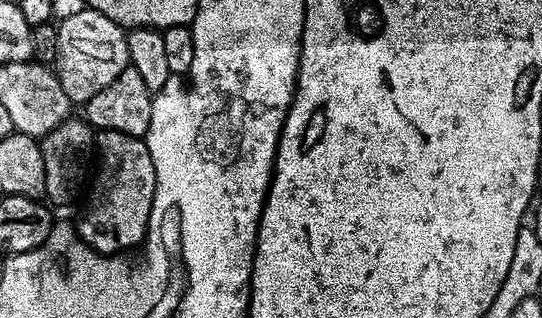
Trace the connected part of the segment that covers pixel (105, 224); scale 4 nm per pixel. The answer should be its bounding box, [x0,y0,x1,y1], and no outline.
[78,130,156,256]

